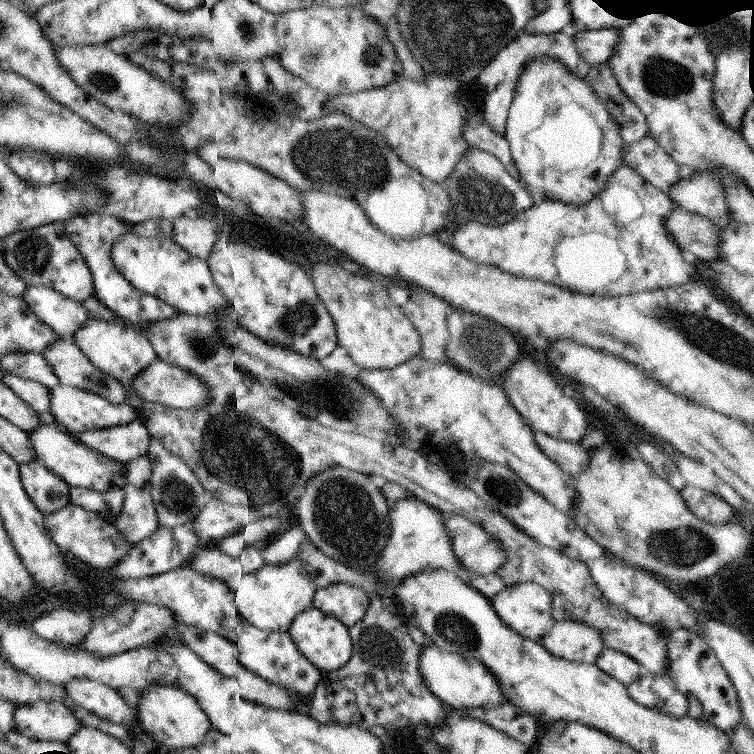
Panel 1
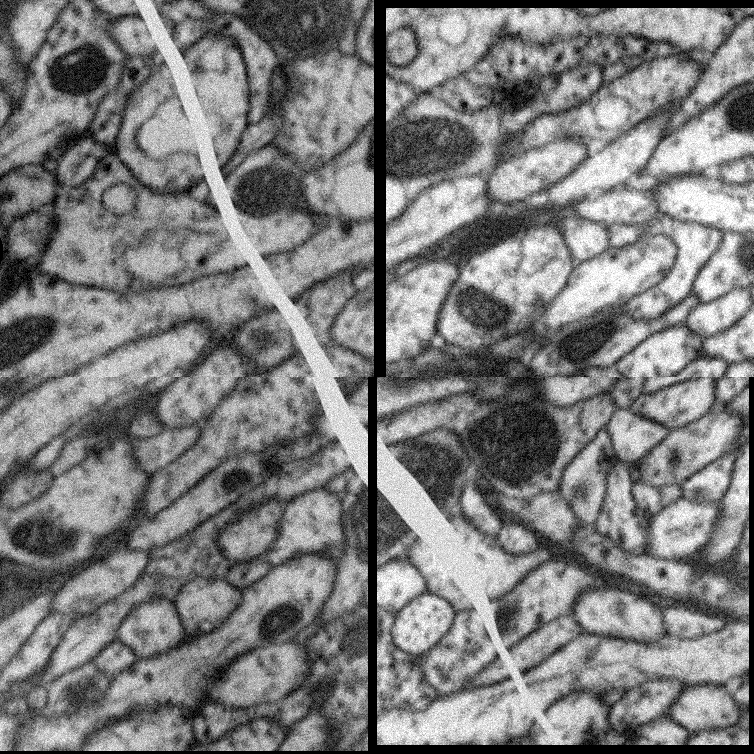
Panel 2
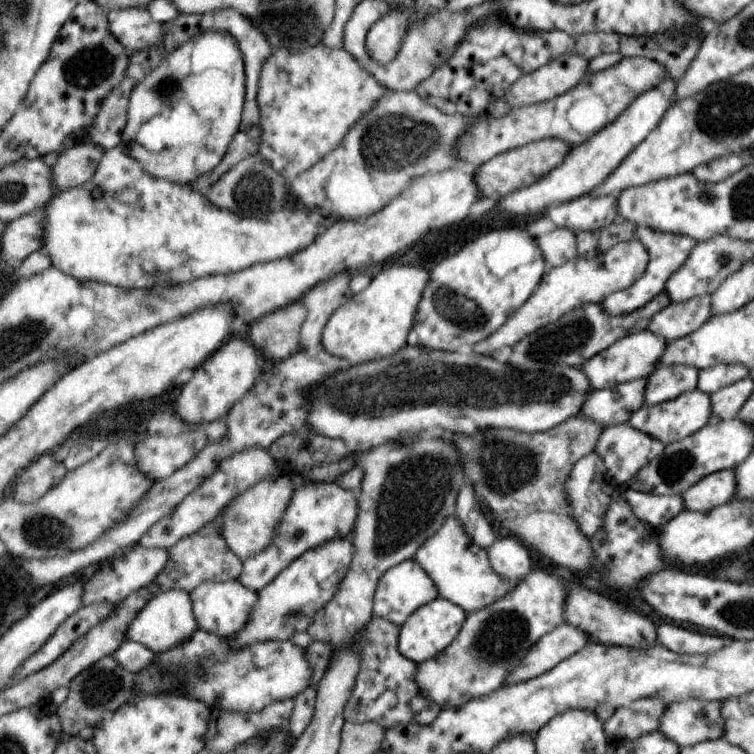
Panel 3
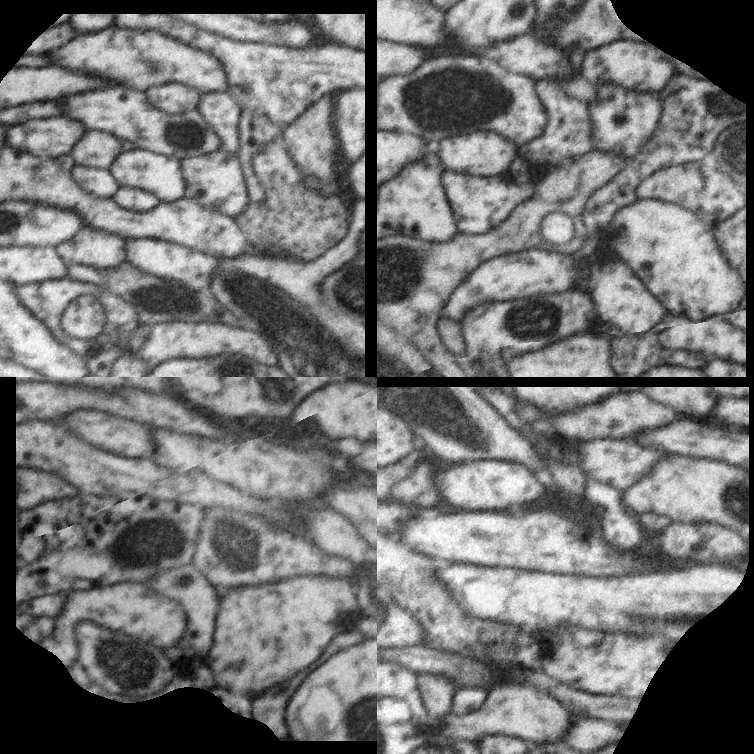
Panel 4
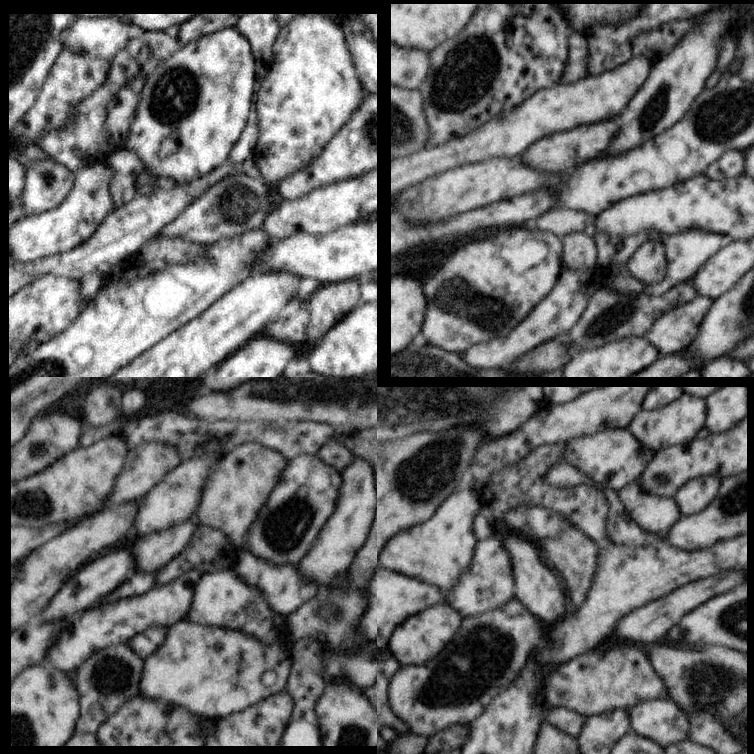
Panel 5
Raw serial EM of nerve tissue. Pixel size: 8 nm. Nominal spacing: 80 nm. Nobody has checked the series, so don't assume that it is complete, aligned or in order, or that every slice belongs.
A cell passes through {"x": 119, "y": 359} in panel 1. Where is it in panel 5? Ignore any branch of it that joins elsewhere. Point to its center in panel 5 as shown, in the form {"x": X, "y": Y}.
{"x": 588, "y": 371}

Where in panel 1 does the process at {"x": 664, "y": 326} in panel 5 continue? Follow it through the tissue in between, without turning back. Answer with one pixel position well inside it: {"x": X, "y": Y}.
{"x": 63, "y": 316}

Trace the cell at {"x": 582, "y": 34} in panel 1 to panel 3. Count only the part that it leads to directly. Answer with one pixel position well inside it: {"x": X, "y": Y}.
{"x": 137, "y": 30}

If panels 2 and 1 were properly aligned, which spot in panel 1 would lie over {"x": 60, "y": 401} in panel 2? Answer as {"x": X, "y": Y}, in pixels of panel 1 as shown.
{"x": 678, "y": 409}

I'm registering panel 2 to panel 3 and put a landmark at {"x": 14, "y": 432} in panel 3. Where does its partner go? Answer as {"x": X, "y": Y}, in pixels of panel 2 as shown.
{"x": 0, "y": 432}

